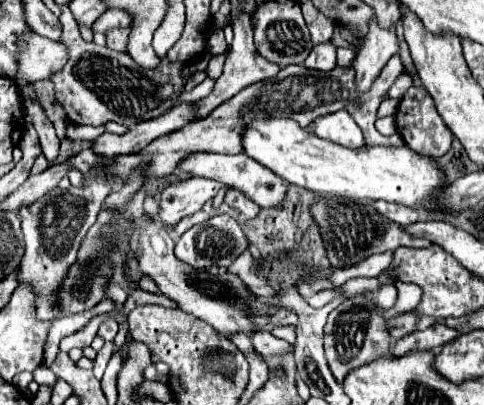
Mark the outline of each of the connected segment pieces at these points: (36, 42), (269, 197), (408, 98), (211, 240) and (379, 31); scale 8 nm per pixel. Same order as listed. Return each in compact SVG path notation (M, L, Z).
M24 32L18 40L20 55L16 58L18 71L17 84L33 84L46 80L54 70L62 68L66 62L66 46L58 46L58 42L44 38L36 32Z
M190 154L186 162L182 162L180 170L188 172L190 176L204 176L212 178L216 182L222 182L228 188L240 190L246 198L256 202L260 208L282 208L284 196L288 192L288 182L282 182L272 170L266 170L262 164L254 162L246 154L234 154L234 156L224 156L224 154Z
M410 86L408 92L402 96L398 110L396 110L396 128L402 136L402 140L416 152L424 154L424 156L432 156L432 158L440 158L444 156L450 148L452 148L452 138L454 134L450 132L450 128L444 124L444 120L440 118L430 94L424 88L418 86Z
M222 214L222 216L214 216L202 224L192 226L188 232L184 232L180 236L180 240L176 242L176 258L190 264L192 268L210 268L210 266L218 266L218 268L228 268L244 250L248 248L248 238L244 234L244 230L240 228L240 224Z
M372 18L368 22L368 34L362 40L358 54L352 62L352 66L356 70L358 94L366 92L372 86L372 82L380 74L380 70L386 66L386 62L396 52L398 52L398 38L396 38L394 26L392 28L380 28L376 18Z

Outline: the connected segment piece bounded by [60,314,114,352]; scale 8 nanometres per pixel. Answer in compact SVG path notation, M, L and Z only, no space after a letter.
M102 314L102 316L96 316L96 318L92 318L92 322L86 326L86 328L82 328L80 332L76 332L76 334L72 334L72 336L66 336L62 342L60 342L60 350L62 352L70 352L72 348L86 348L86 346L90 346L90 342L96 338L96 332L98 332L98 326L100 326L100 322L104 320L104 318L114 318L114 314Z

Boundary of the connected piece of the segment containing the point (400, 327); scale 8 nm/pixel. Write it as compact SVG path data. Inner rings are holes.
M406 312L406 314L400 314L400 316L392 318L392 320L388 320L390 338L394 338L394 340L400 340L402 336L410 334L410 332L414 330L414 324L416 324L416 320L418 320L418 316L416 316L416 314L410 314L410 312Z

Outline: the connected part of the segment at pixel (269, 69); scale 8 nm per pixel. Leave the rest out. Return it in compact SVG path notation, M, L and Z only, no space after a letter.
M236 12L234 14L234 22L232 22L232 28L234 28L234 40L228 48L228 54L226 54L226 62L224 62L224 72L222 76L216 80L214 84L214 90L196 102L196 118L194 120L202 120L206 118L214 108L218 108L222 102L230 100L232 96L236 96L242 88L258 82L258 80L266 80L266 78L272 78L280 66L274 66L272 62L266 62L266 58L258 58L258 54L254 54L254 42L252 42L252 30L250 30L250 16L242 14L242 12Z

